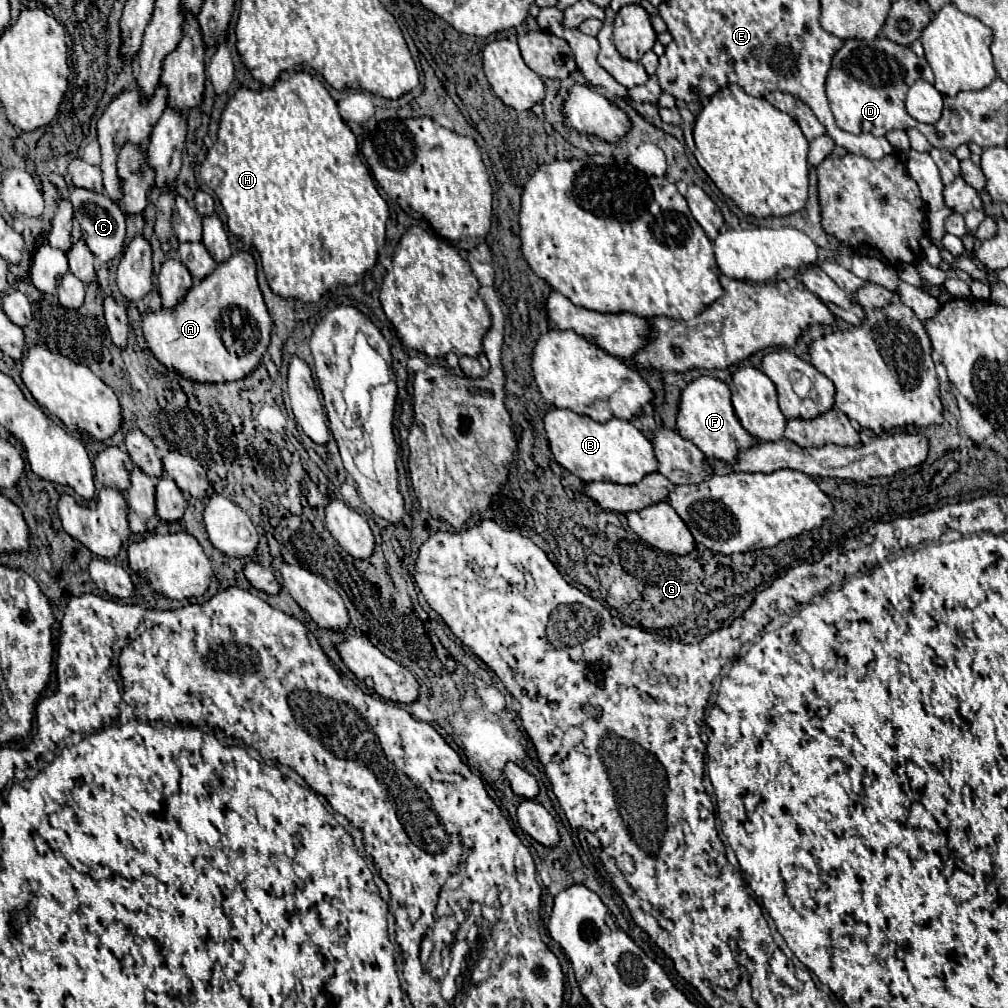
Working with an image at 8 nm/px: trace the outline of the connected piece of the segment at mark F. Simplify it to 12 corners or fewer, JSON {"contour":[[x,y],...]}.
{"contour":[[701,376],[681,392],[677,432],[733,464],[759,446],[725,382]]}

